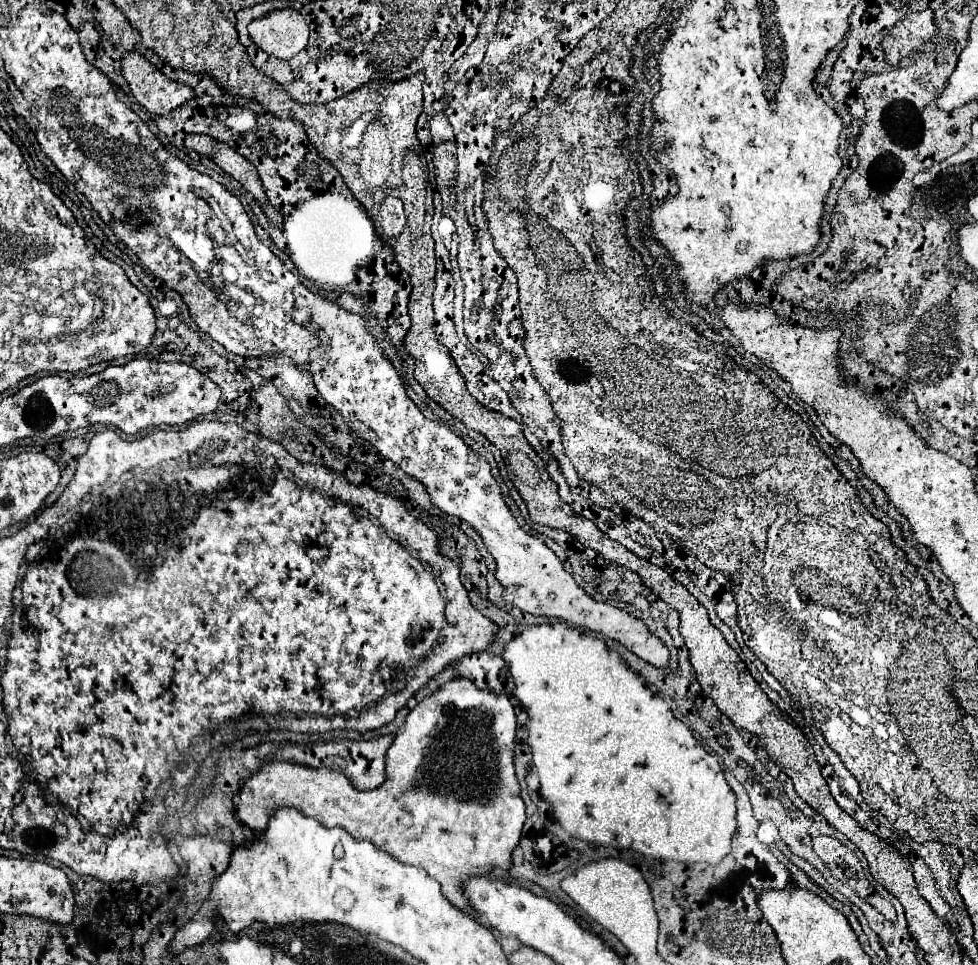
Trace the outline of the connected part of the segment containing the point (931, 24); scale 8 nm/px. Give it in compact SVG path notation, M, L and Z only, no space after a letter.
M921 10L903 16L899 22L895 22L895 26L891 26L891 30L887 30L885 38L881 40L885 60L889 64L899 64L901 58L921 52L923 46L937 36L937 32L939 26L935 24L933 10Z

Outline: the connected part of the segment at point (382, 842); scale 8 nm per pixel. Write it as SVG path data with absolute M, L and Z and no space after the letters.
M455 678L455 680L449 680L447 684L443 684L435 694L423 698L405 718L405 724L403 724L403 730L395 736L391 748L387 750L387 754L397 754L397 760L389 760L387 762L387 780L375 788L375 790L369 790L369 792L357 792L351 782L347 782L347 778L343 778L343 774L339 772L333 772L333 770L327 770L327 768L307 768L307 766L299 766L299 764L289 764L289 762L273 762L273 764L267 764L263 766L257 774L253 774L241 788L241 794L237 798L237 814L239 818L243 820L243 824L247 824L251 830L255 832L265 832L267 830L267 822L269 818L275 814L275 810L279 808L285 808L285 806L293 806L297 808L301 814L305 816L311 816L315 820L319 820L325 828L335 828L335 826L341 826L343 830L347 830L355 840L369 840L373 846L377 846L379 850L391 854L395 860L399 860L401 864L409 864L409 866L421 866L431 878L435 878L439 884L441 884L441 892L443 896L453 904L457 906L459 910L463 912L469 912L469 902L465 898L465 892L463 892L463 882L469 880L469 878L475 878L475 876L489 876L495 868L503 868L503 870L509 870L513 866L513 850L515 846L519 844L519 838L521 838L521 828L523 828L523 822L525 822L525 804L519 796L519 782L517 782L517 776L515 776L515 726L517 726L517 718L515 718L515 710L513 710L513 704L509 702L509 696L507 694L495 694L491 690L481 690L477 688L471 680L467 678Z

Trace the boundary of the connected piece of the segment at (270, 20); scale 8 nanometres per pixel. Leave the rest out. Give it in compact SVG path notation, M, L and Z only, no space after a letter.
M271 10L263 18L251 20L247 26L253 42L277 58L293 58L307 46L309 26L305 18L293 10Z

